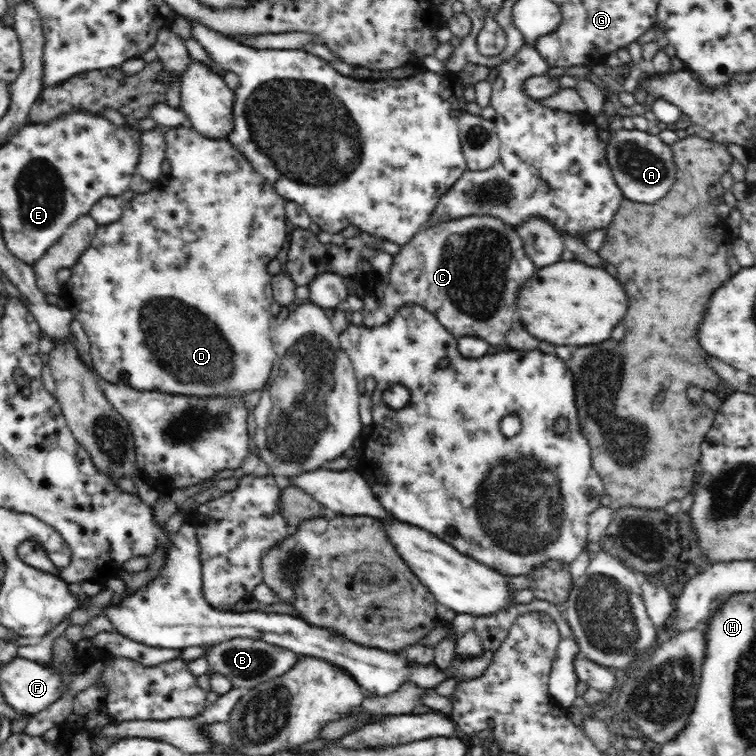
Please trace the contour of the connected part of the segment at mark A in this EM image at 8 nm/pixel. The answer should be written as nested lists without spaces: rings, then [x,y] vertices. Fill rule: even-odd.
[[[619,126],[612,128],[609,140],[606,141],[606,158],[610,163],[616,185],[622,189],[624,197],[633,202],[658,203],[669,194],[676,182],[676,165],[671,145],[666,145],[658,135],[635,128],[632,130]]]

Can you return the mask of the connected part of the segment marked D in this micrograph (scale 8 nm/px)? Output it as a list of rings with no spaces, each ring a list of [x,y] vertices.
[[[188,125],[165,128],[163,135],[166,143],[165,158],[168,158],[171,164],[171,172],[169,173],[170,180],[168,180],[168,184],[166,184],[165,187],[160,188],[154,186],[143,195],[135,194],[132,199],[130,199],[128,202],[125,202],[124,209],[122,210],[123,214],[122,217],[120,217],[120,220],[112,222],[108,225],[99,225],[97,227],[92,243],[90,243],[90,246],[88,246],[84,252],[82,252],[82,256],[80,256],[78,262],[76,262],[76,264],[70,268],[70,271],[72,271],[72,276],[60,288],[60,294],[66,299],[68,305],[76,303],[78,304],[79,310],[82,310],[82,312],[87,314],[87,316],[78,316],[78,318],[82,320],[82,324],[84,324],[84,331],[90,340],[90,355],[93,370],[106,382],[110,382],[112,384],[119,384],[122,382],[123,384],[127,384],[130,386],[130,388],[136,390],[158,390],[170,394],[196,394],[198,397],[216,396],[216,394],[242,394],[242,397],[244,397],[252,390],[262,390],[263,386],[267,383],[268,377],[270,376],[272,362],[276,358],[276,352],[272,347],[272,331],[276,322],[271,311],[271,306],[273,303],[273,288],[271,280],[273,276],[268,273],[267,267],[272,260],[277,258],[277,254],[280,252],[280,250],[282,250],[284,243],[288,242],[290,232],[289,227],[285,224],[287,222],[287,215],[285,212],[286,200],[280,196],[280,194],[276,193],[274,187],[266,180],[266,178],[263,177],[262,174],[257,172],[257,170],[251,165],[251,162],[234,145],[232,145],[230,141],[226,139],[208,138],[206,135],[196,132],[196,130],[190,128]]]

